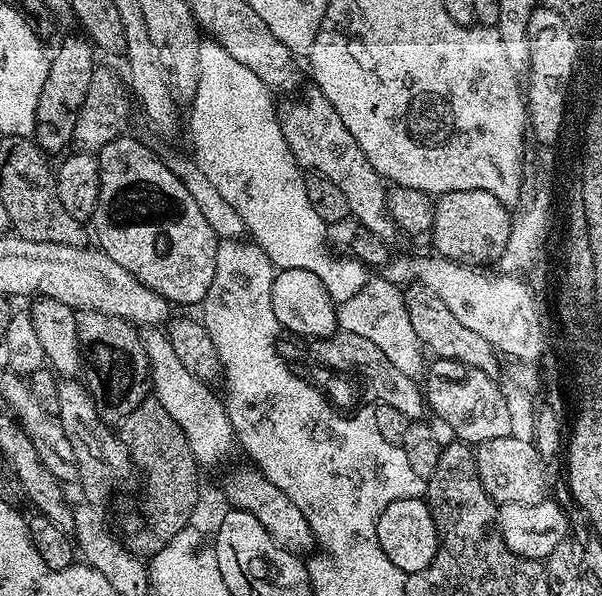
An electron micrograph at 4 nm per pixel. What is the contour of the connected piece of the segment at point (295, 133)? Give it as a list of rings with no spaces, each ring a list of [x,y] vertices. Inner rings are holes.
[[[316,90],[310,92],[306,100],[293,100],[279,112],[283,138],[287,146],[291,146],[291,154],[302,169],[327,178],[339,186],[343,198],[347,198],[349,216],[357,219],[364,231],[375,234],[386,242],[393,242],[399,236],[399,229],[385,209],[386,181],[375,170],[371,157],[359,150],[359,142],[355,142],[351,130],[343,126],[343,118],[339,118],[335,106],[331,106],[331,102],[327,102],[322,93]]]

